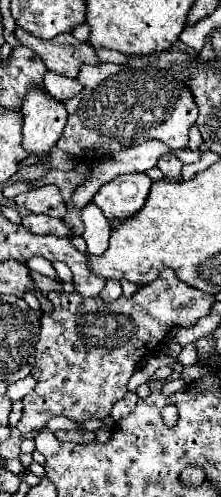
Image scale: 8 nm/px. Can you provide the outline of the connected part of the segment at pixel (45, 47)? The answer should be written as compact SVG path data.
M16 28L16 38L32 48L46 64L46 68L50 72L68 76L68 78L76 78L80 72L80 66L90 64L102 64L100 58L96 56L96 52L92 50L92 46L88 46L86 42L78 42L72 34L60 34L52 40L40 40L30 36L28 32L24 32L22 28Z

